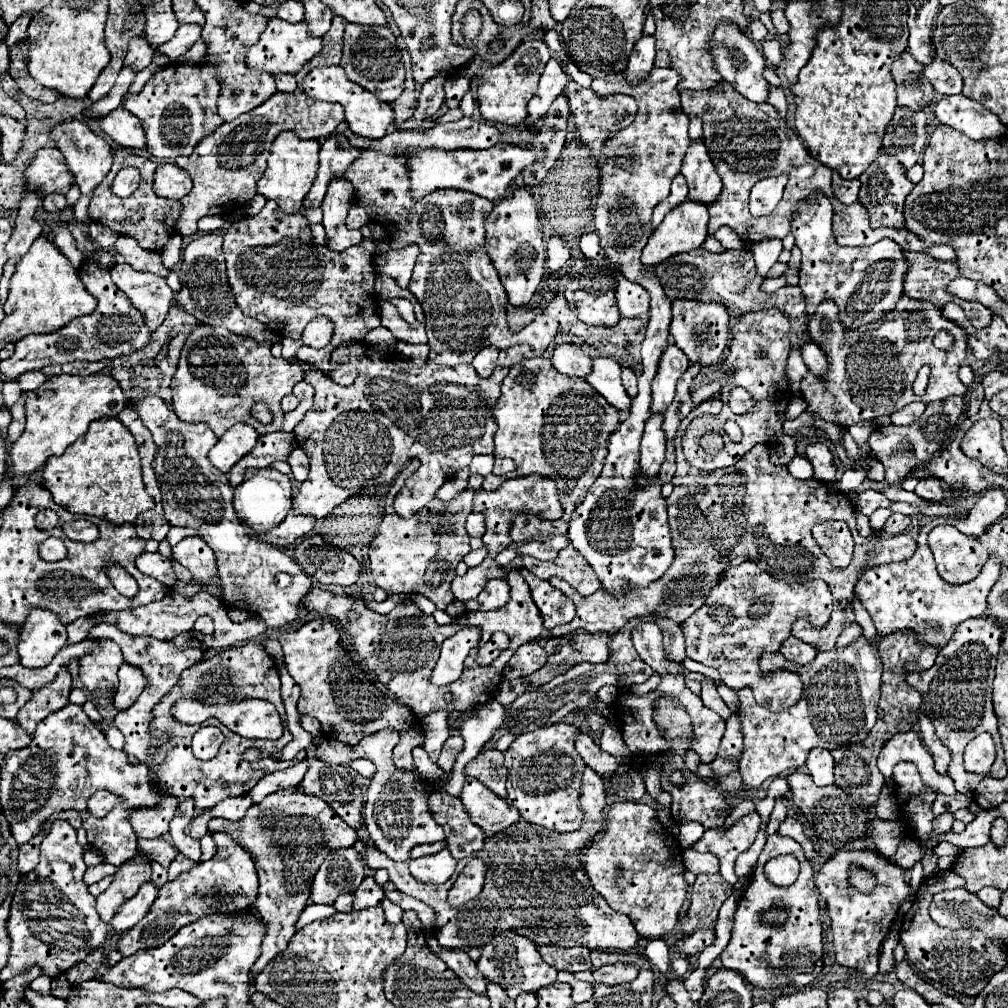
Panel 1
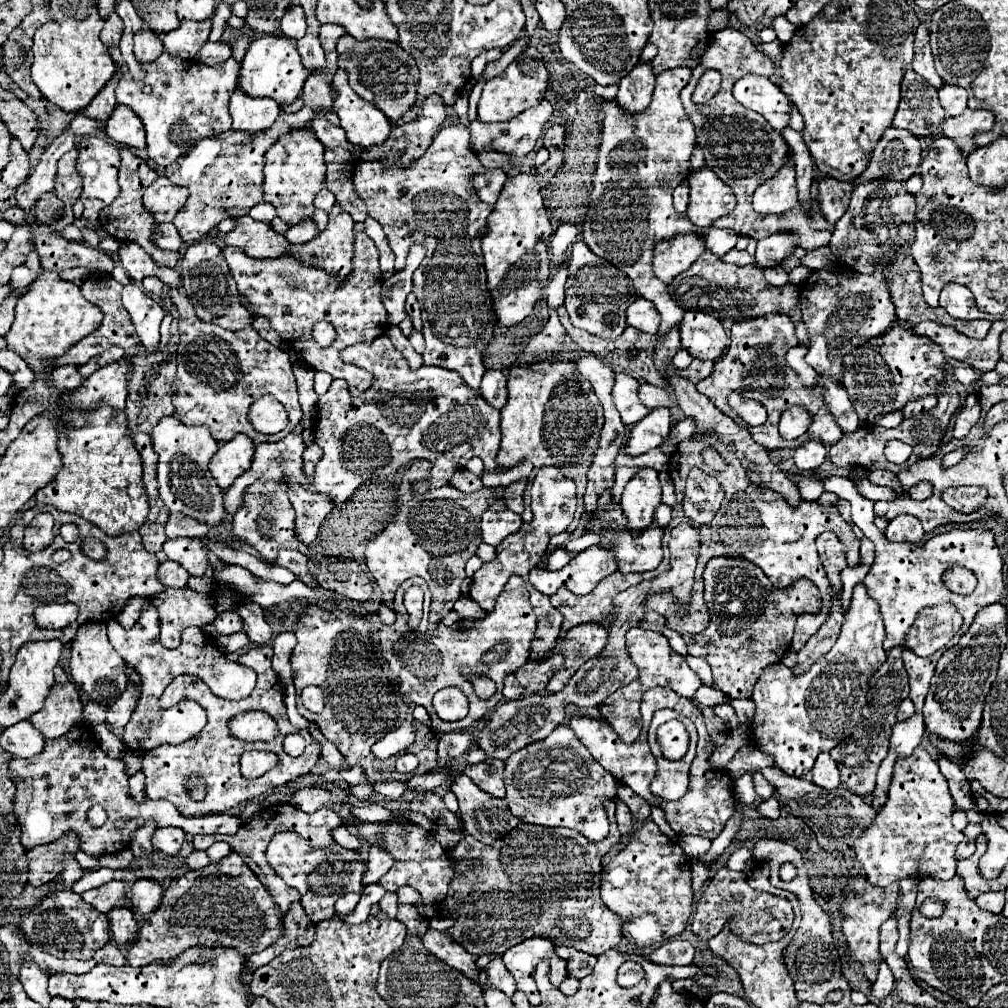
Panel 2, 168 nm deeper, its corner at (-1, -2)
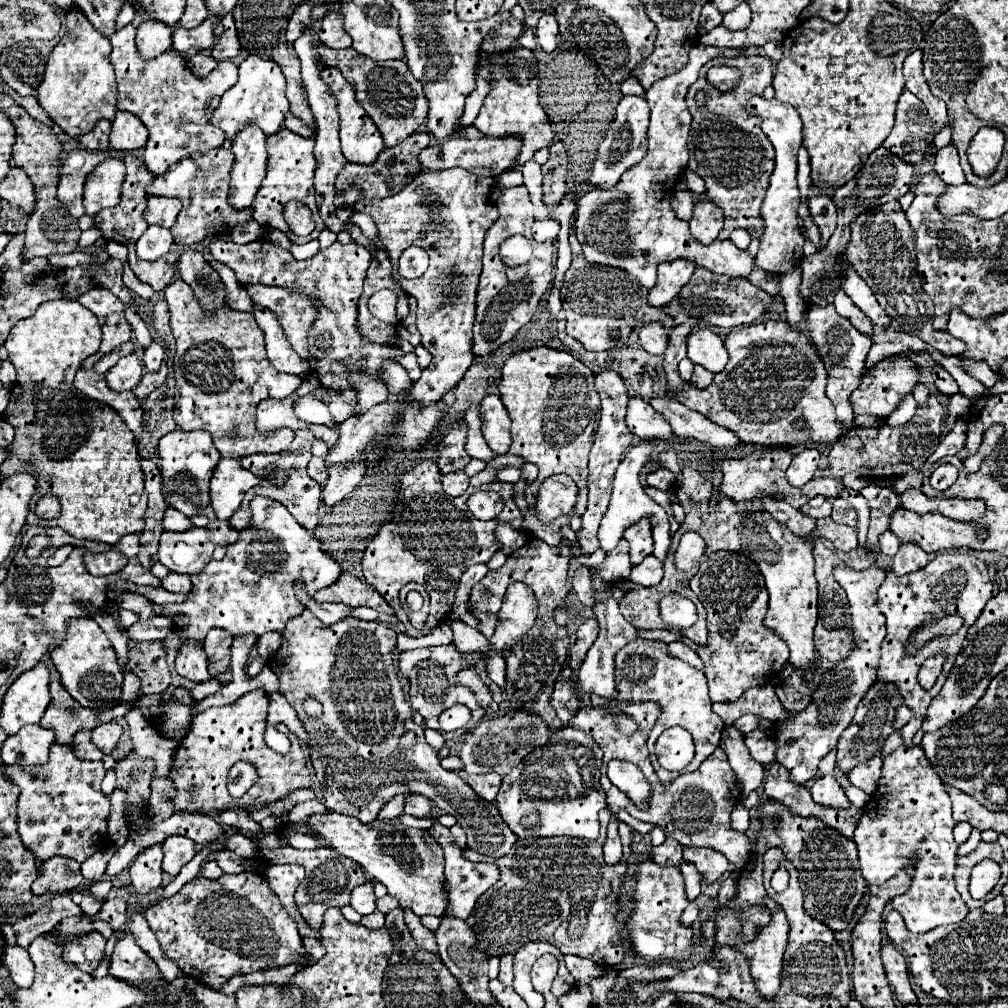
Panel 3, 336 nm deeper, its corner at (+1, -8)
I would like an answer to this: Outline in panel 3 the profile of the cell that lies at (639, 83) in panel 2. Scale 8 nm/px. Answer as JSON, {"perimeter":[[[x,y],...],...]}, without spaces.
{"perimeter":[[[625,96],[619,102],[615,120],[609,124],[607,136],[597,150],[597,158],[591,168],[591,176],[589,176],[591,190],[593,188],[613,188],[619,182],[619,176],[627,172],[627,168],[633,168],[635,164],[639,164],[639,160],[643,160],[643,156],[647,154],[647,126],[649,126],[647,100],[639,96]]]}

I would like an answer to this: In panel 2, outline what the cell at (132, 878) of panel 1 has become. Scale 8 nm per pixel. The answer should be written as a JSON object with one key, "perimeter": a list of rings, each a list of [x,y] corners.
{"perimeter":[[[115,906],[107,912],[107,918],[111,922],[111,934],[113,940],[117,944],[127,944],[133,942],[137,930],[139,930],[139,922],[135,920],[133,912],[129,906]]]}

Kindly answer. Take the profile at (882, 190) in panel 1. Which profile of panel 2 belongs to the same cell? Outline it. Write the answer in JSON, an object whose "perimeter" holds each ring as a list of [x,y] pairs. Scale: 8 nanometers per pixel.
{"perimeter":[[[865,182],[857,184],[855,192],[849,202],[849,210],[843,214],[841,220],[837,220],[833,238],[831,238],[831,250],[833,254],[845,262],[849,268],[869,274],[873,270],[873,262],[881,262],[887,266],[889,262],[889,290],[891,300],[897,308],[897,318],[905,320],[909,324],[919,324],[921,320],[937,320],[937,322],[949,322],[957,326],[959,332],[971,336],[971,338],[985,338],[991,322],[989,320],[973,320],[973,322],[961,322],[949,316],[943,308],[931,308],[925,304],[921,296],[921,274],[919,266],[911,258],[911,240],[915,238],[915,196],[909,194],[903,186],[903,182]]]}

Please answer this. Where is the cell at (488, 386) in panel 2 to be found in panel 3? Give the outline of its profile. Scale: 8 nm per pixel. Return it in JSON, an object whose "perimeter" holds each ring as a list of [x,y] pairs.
{"perimeter":[[[491,394],[481,400],[481,422],[483,422],[481,432],[489,448],[495,454],[507,454],[511,446],[511,434],[509,434],[511,420],[499,396]]]}

